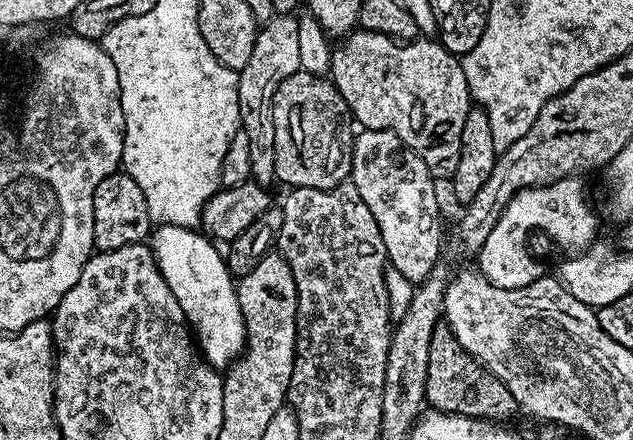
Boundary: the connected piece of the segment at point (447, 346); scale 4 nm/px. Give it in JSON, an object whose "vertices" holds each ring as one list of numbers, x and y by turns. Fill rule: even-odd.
{"vertices":[[444,320,436,324,432,344,428,344,426,401,433,409,444,413,463,414,464,417,486,419,497,424,509,423,509,418,519,413,516,396,512,396,512,392,508,392,508,388,491,370,465,350]]}

